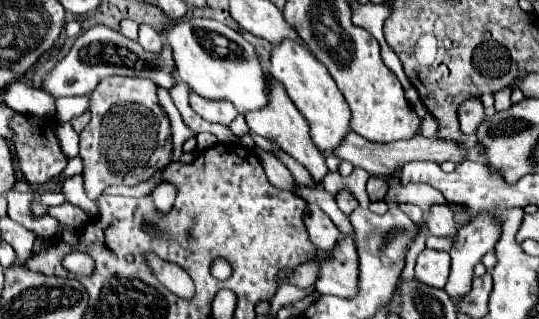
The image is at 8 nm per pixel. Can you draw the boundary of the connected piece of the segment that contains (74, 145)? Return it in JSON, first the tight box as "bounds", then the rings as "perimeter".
{"bounds":[58,122,78,158],"perimeter":[[[70,122],[58,124],[58,140],[60,140],[60,146],[68,158],[78,156],[78,134],[72,130]]]}

